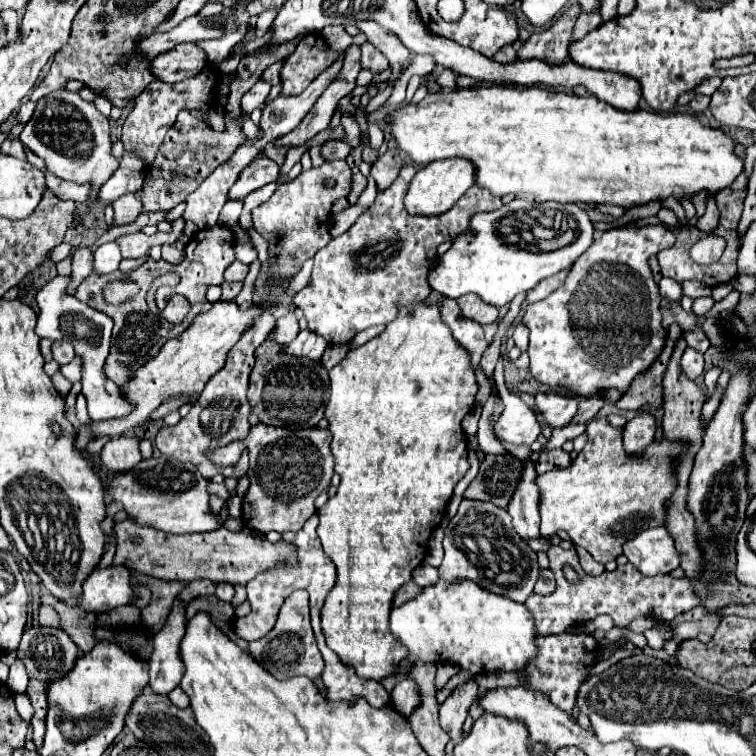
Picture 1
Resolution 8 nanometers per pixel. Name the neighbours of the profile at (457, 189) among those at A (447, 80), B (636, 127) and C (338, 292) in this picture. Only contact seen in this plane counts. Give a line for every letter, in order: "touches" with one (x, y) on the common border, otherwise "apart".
A: apart
B: touches (455, 157)
C: touches (430, 215)

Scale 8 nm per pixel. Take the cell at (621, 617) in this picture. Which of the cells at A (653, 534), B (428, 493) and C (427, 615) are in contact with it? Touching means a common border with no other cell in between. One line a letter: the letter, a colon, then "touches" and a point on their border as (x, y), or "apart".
A: touches (637, 568)
B: apart
C: touches (532, 617)

